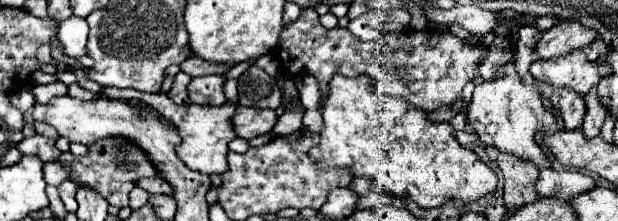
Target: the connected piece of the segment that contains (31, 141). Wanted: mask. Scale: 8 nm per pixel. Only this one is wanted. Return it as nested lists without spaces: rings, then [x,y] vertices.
[[[34,133],[20,141],[20,151],[24,155],[38,155],[42,161],[56,161],[60,157],[60,149],[56,147],[52,137]]]

